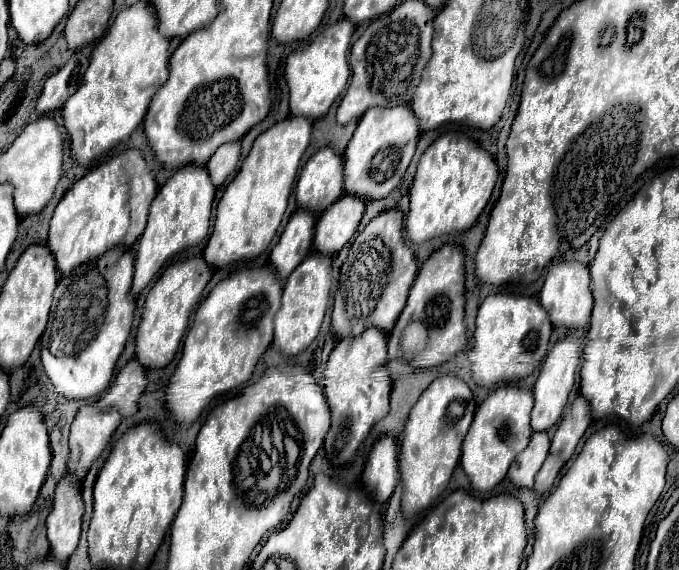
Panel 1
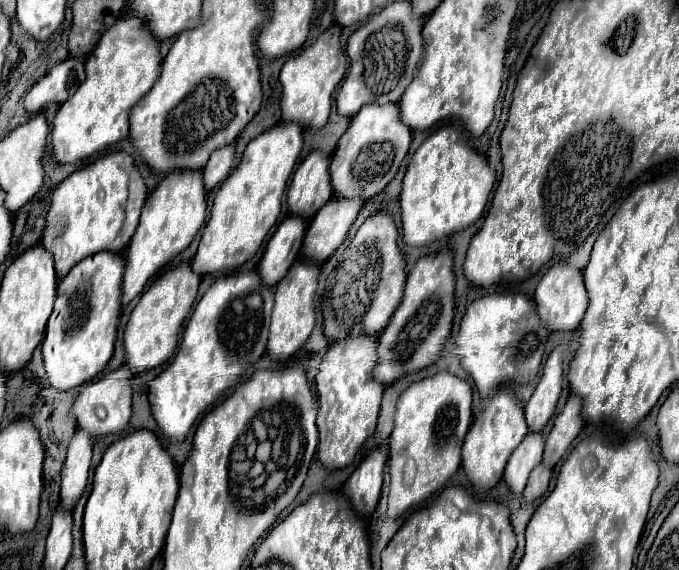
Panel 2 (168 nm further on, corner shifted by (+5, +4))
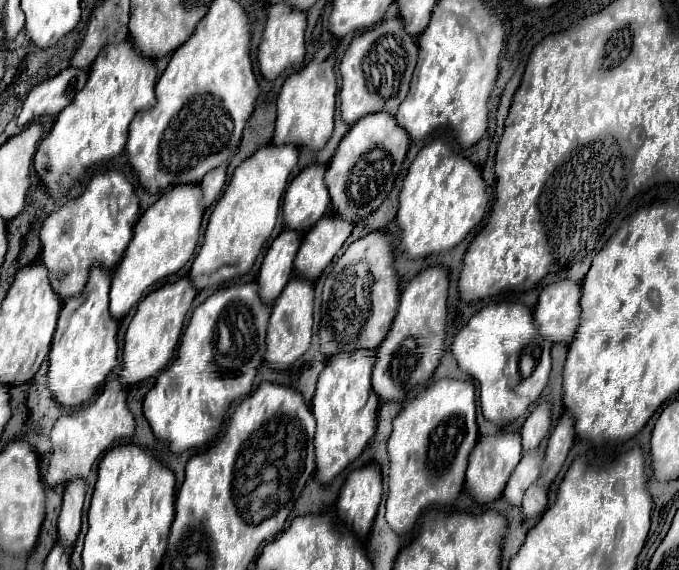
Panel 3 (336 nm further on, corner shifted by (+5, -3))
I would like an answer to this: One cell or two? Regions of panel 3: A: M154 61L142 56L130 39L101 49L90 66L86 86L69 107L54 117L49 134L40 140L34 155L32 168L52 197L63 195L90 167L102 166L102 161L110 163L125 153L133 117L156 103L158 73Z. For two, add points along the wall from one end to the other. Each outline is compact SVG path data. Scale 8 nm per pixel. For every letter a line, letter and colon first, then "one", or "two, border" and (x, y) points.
A: one

